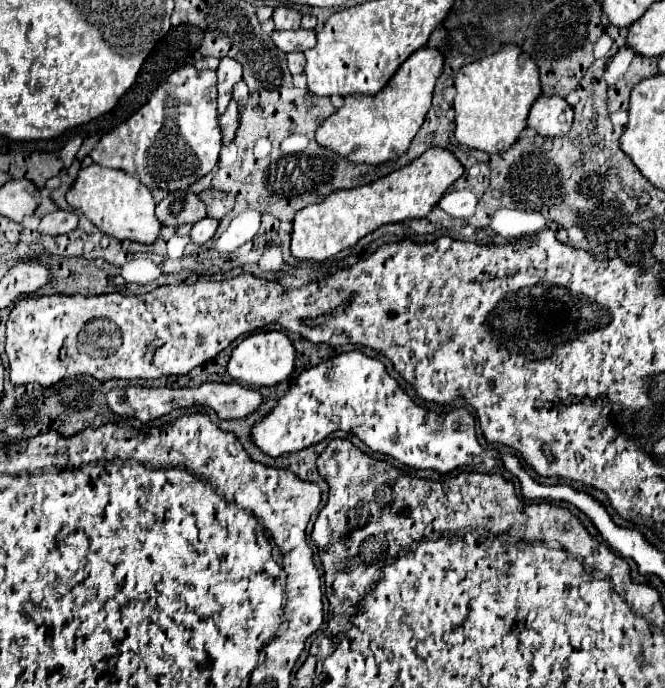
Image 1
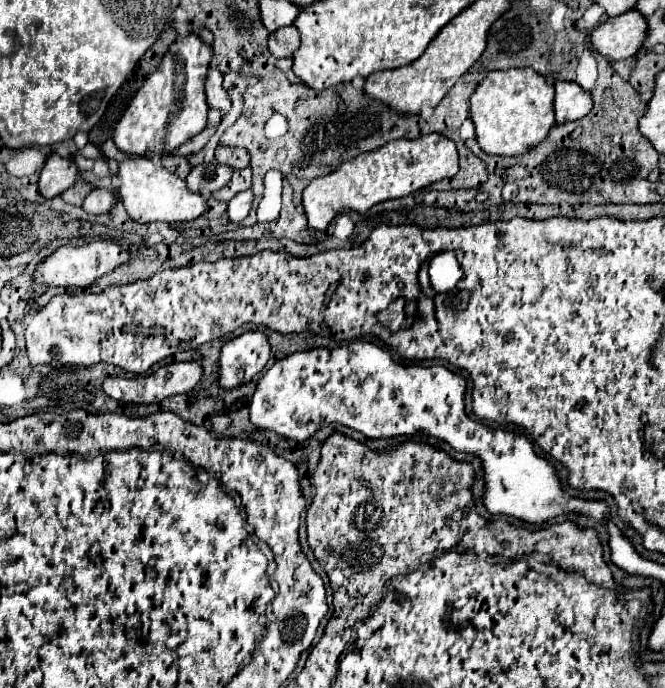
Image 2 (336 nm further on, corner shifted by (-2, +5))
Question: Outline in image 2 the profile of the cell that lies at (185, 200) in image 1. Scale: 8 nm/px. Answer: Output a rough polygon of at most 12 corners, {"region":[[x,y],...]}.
{"region":[[217,163],[195,165],[185,183],[209,199],[233,171]]}

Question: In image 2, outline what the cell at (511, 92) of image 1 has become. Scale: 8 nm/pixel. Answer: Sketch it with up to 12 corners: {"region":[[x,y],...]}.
{"region":[[489,71],[471,95],[477,143],[523,155],[555,125],[553,85]]}

